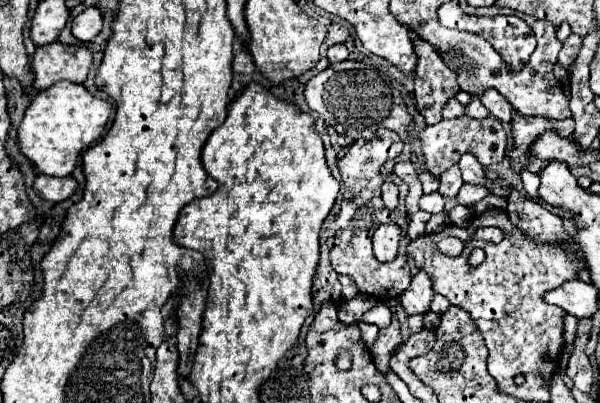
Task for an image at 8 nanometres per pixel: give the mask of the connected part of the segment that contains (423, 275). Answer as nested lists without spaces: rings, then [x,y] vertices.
[[[419,270],[409,288],[399,296],[403,308],[407,314],[421,314],[429,310],[429,304],[433,300],[433,280],[425,270]]]

